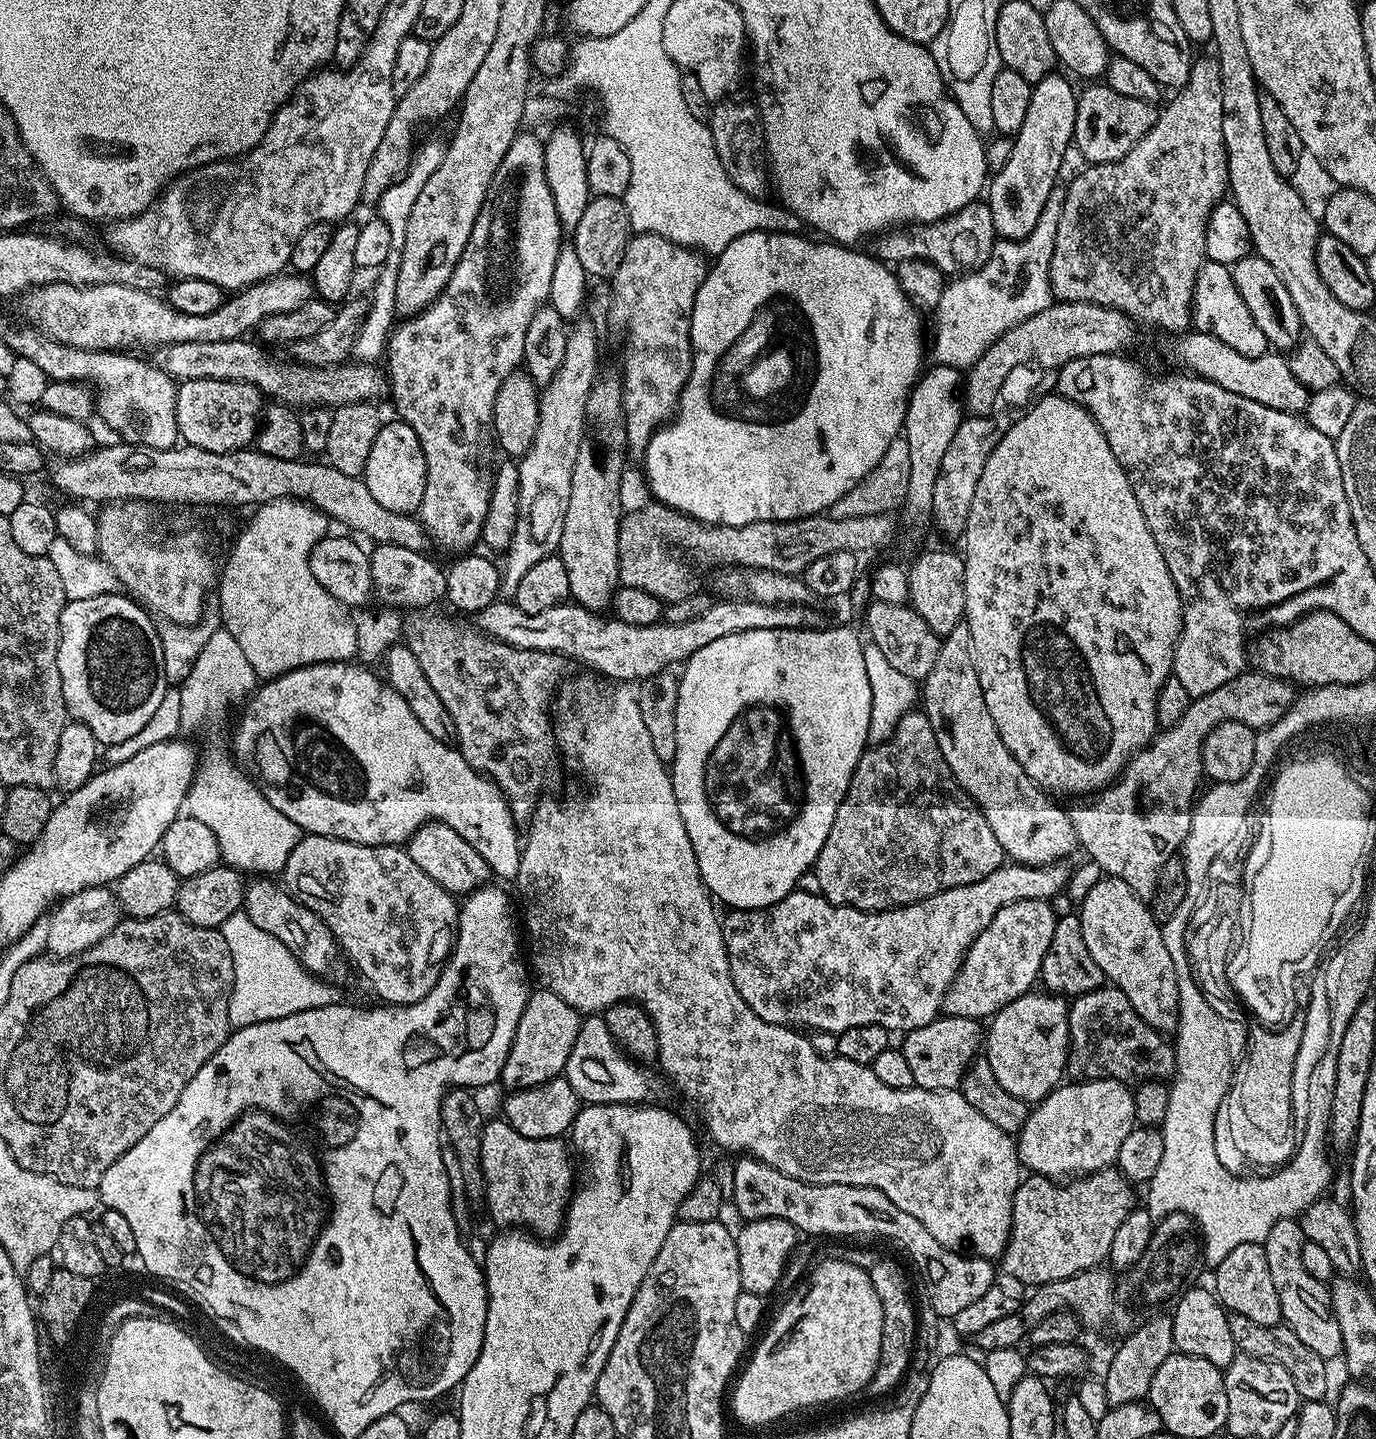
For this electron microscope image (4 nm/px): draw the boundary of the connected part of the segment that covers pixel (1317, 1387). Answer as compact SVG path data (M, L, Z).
M1228 1312L1228 1321L1230 1322L1230 1335L1233 1336L1236 1343L1237 1353L1269 1360L1278 1366L1282 1366L1286 1370L1286 1374L1290 1374L1290 1378L1294 1378L1294 1386L1298 1390L1301 1401L1324 1400L1327 1397L1329 1361L1323 1360L1318 1354L1314 1354L1314 1350L1310 1350L1310 1346L1304 1345L1298 1339L1298 1334L1294 1334L1294 1330L1290 1330L1287 1324L1281 1322L1272 1328L1270 1326L1258 1326L1254 1322L1250 1322L1250 1318L1242 1318L1242 1314L1234 1314L1233 1312Z

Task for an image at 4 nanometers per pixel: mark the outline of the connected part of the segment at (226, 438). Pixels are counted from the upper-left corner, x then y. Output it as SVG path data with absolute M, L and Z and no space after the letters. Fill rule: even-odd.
M214 378L185 380L176 390L180 440L211 452L239 452L247 449L259 433L265 407L265 397L254 384Z

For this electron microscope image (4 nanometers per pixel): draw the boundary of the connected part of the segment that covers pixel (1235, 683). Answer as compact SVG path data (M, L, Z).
M1245 670L1238 673L1234 678L1230 678L1230 682L1226 682L1226 686L1218 686L1218 690L1210 690L1210 694L1205 696L1195 697L1189 703L1186 714L1182 714L1182 718L1172 728L1165 728L1159 734L1152 737L1152 742L1145 746L1142 751L1137 752L1131 760L1124 766L1123 772L1112 781L1106 788L1100 789L1091 797L1092 804L1084 804L1081 808L1071 809L1070 819L1074 826L1074 834L1076 835L1076 843L1084 852L1101 868L1101 873L1118 878L1122 882L1126 882L1126 886L1130 886L1130 890L1134 890L1134 894L1138 894L1141 898L1151 898L1156 892L1158 886L1158 878L1160 877L1160 871L1162 866L1166 866L1166 862L1170 862L1172 856L1177 855L1184 847L1184 839L1190 834L1190 822L1192 821L1192 809L1198 799L1198 793L1201 791L1200 780L1205 779L1204 767L1202 766L1202 746L1206 742L1206 738L1210 735L1214 729L1218 726L1222 726L1222 722L1242 722L1246 726L1257 730L1263 730L1272 724L1276 724L1288 711L1291 710L1293 704L1298 699L1298 692L1293 685L1289 684L1287 680L1278 678L1277 676L1271 676L1265 672L1258 672L1255 670Z

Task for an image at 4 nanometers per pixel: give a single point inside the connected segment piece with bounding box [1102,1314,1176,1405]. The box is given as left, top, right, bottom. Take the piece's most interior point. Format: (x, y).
(1127, 1379)

